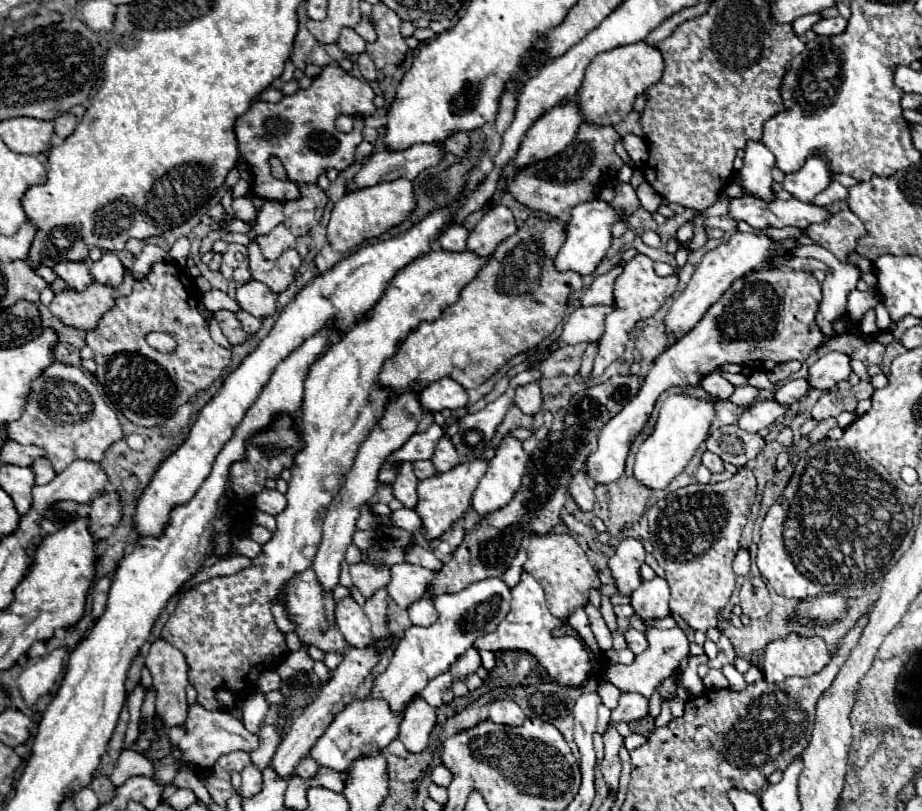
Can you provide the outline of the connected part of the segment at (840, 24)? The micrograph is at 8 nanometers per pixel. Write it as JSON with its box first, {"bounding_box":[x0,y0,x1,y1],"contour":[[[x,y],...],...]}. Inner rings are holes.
{"bounding_box":[813,16,847,36],"contour":[[[837,16],[837,18],[825,18],[813,26],[813,32],[819,36],[837,36],[847,28],[847,20]]]}

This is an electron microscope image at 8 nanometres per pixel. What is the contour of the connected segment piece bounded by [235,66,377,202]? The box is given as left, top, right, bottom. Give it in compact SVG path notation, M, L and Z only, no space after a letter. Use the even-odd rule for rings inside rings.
M325 66L307 90L297 90L293 96L285 96L277 104L255 102L235 126L241 158L253 168L251 192L263 200L295 200L299 198L297 182L315 184L327 168L345 170L351 166L355 162L353 154L361 142L361 130L365 126L363 116L371 116L377 110L373 98L375 94L367 82L357 80L339 66ZM339 114L353 116L355 126L349 134L337 132L335 120ZM271 156L281 158L289 176L287 182L273 178L269 168Z

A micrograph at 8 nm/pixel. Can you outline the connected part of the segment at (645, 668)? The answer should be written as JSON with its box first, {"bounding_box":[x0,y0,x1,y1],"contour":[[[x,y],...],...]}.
{"bounding_box":[607,626,689,698],"contour":[[[651,626],[645,628],[645,638],[649,642],[647,650],[643,654],[639,654],[635,658],[635,662],[629,664],[629,666],[625,666],[625,664],[611,664],[607,668],[607,680],[611,684],[615,684],[621,692],[639,692],[639,694],[649,698],[653,694],[655,686],[663,678],[671,676],[671,672],[677,670],[681,660],[689,654],[689,638],[687,638],[687,634],[681,628],[659,630],[659,628],[651,628]]]}

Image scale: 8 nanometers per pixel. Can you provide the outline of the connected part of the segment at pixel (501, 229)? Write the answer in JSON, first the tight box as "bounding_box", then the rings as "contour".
{"bounding_box":[465,204,517,258],"contour":[[[497,204],[477,222],[477,226],[467,238],[465,250],[481,258],[489,258],[505,238],[515,234],[515,230],[517,230],[517,224],[511,210],[507,206]]]}

